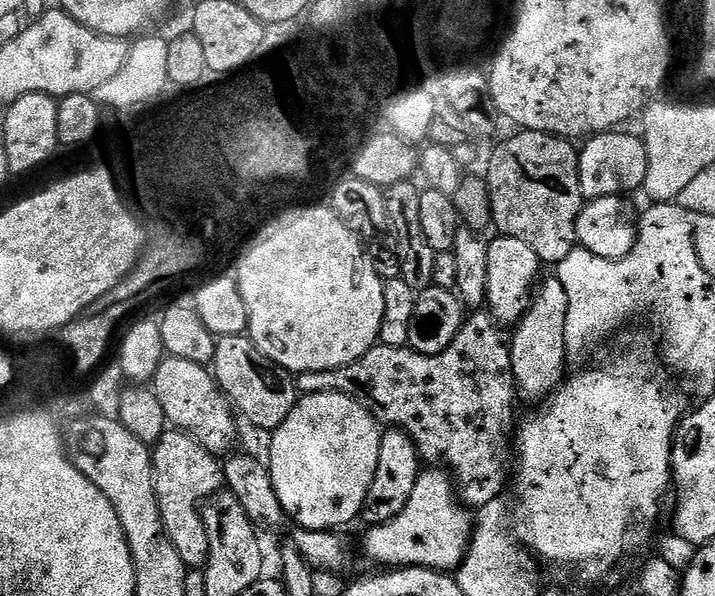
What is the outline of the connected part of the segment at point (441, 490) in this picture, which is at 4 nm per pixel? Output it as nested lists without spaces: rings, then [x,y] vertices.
[[[436,470],[421,471],[414,482],[414,490],[410,490],[410,498],[402,510],[390,522],[377,524],[367,529],[364,536],[364,552],[372,560],[380,564],[388,564],[389,569],[397,568],[431,568],[445,574],[451,573],[460,567],[464,555],[468,550],[468,541],[472,534],[473,517],[464,511],[452,493],[452,484],[447,475]]]

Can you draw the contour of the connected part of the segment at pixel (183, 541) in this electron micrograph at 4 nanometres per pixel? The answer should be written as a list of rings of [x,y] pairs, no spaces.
[[[175,430],[165,431],[164,437],[151,449],[151,454],[152,485],[163,535],[174,546],[185,569],[203,569],[208,562],[208,539],[200,500],[208,502],[215,497],[212,495],[216,492],[216,483],[219,485],[222,480],[221,461],[194,443],[184,432]]]

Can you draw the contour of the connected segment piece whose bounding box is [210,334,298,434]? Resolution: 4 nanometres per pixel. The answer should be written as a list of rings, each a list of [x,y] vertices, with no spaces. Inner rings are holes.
[[[244,334],[222,336],[217,339],[210,371],[217,389],[226,397],[227,403],[232,403],[244,415],[246,423],[261,428],[265,434],[275,432],[276,427],[286,418],[286,414],[290,414],[298,399],[297,389],[293,385],[292,389],[286,381],[279,380],[271,367],[261,363],[251,340]]]

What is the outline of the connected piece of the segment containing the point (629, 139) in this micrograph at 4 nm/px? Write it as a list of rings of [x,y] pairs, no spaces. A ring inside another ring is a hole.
[[[628,130],[599,132],[583,141],[584,149],[578,155],[578,186],[582,186],[585,201],[611,196],[627,197],[627,192],[639,193],[646,182],[646,146],[639,135],[631,136]]]

